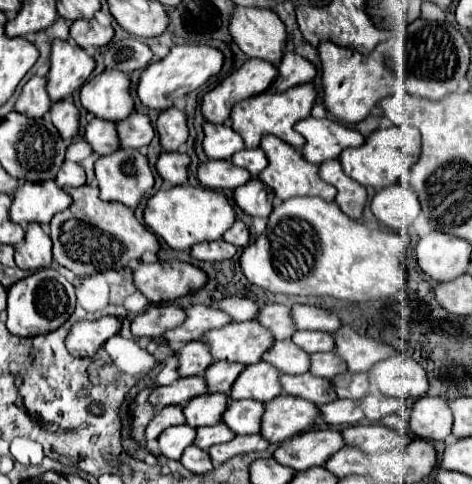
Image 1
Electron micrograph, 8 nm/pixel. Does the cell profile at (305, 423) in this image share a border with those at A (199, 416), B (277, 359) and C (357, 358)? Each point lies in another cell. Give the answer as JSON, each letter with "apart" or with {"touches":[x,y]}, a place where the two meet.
{"A":"apart","B":"apart","C":"apart"}

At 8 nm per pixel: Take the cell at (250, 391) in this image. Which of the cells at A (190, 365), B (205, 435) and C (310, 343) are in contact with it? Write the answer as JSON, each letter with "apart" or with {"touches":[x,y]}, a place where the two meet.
{"A":"apart","B":"apart","C":"apart"}

